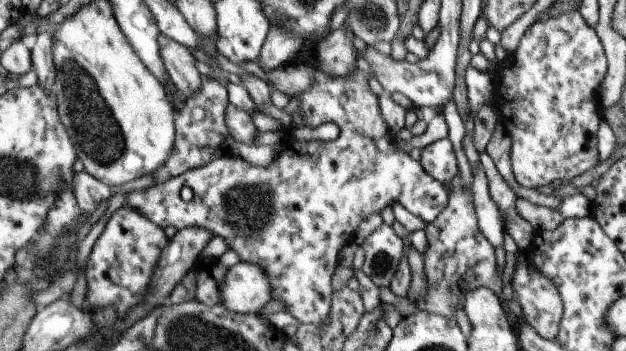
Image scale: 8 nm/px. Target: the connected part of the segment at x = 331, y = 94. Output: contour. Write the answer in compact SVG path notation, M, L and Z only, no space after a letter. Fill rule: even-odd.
M365 65L357 66L357 68L348 74L348 77L333 76L327 73L327 70L320 68L315 71L314 81L312 85L299 94L300 105L297 112L302 117L300 126L313 127L316 129L325 123L335 123L340 128L340 135L337 140L334 141L304 141L303 139L298 142L293 141L293 138L277 143L274 147L277 155L275 160L266 168L261 166L253 166L249 164L247 160L243 160L235 150L229 152L227 155L223 155L218 159L213 160L212 163L206 164L201 168L196 168L181 176L169 179L166 183L153 185L151 188L141 191L133 191L128 194L127 201L124 205L132 206L138 211L141 211L149 220L155 221L161 228L167 228L167 226L174 226L177 230L181 230L189 227L199 227L209 229L212 231L213 236L223 237L228 242L228 248L233 249L241 257L241 261L246 263L253 263L262 266L266 270L270 278L270 282L273 284L273 299L280 300L283 304L286 304L287 311L295 317L299 323L306 325L319 325L320 328L324 325L329 325L332 321L332 300L334 299L334 272L337 270L337 266L341 263L342 248L345 248L347 244L353 241L353 236L357 232L357 228L371 216L371 214L381 214L385 208L393 206L395 202L398 202L405 207L413 216L417 216L419 220L422 220L425 224L429 224L432 220L435 220L435 216L443 210L446 205L446 196L444 193L444 186L442 183L433 180L422 168L419 161L415 161L409 157L408 151L403 150L395 144L395 137L389 132L389 126L381 114L381 106L379 106L379 96L369 88L369 80L371 80L372 73ZM188 186L193 190L193 198L190 201L185 202L181 198L181 190Z

